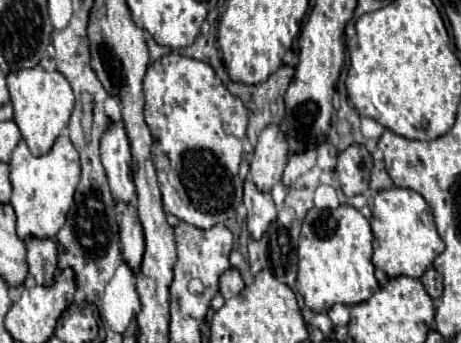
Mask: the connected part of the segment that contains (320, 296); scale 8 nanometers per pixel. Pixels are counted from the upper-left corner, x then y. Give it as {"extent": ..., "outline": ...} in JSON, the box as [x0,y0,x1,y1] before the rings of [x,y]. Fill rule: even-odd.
{"extent":[296,206,378,312],"outline":[[[338,206],[336,210],[312,208],[306,214],[298,244],[296,290],[310,310],[328,312],[338,302],[358,304],[378,290],[370,262],[372,240],[370,222],[354,206]]]}

